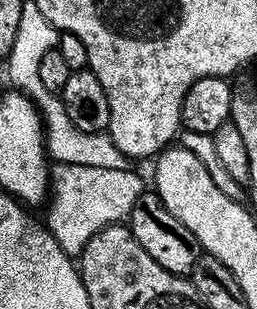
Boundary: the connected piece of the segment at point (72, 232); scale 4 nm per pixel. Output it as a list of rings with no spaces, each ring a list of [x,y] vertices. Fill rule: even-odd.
[[[57,162],[50,170],[50,193],[46,198],[48,206],[48,218],[46,225],[54,240],[58,240],[58,248],[70,256],[78,256],[82,248],[86,248],[90,236],[107,226],[114,226],[123,223],[131,215],[134,204],[140,194],[145,193],[144,182],[129,168],[90,168],[83,164],[64,164]]]

